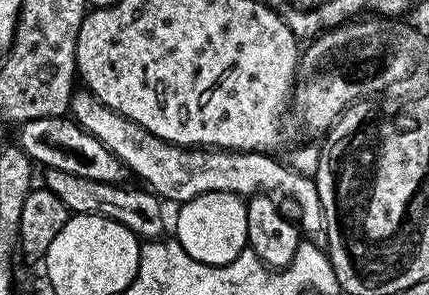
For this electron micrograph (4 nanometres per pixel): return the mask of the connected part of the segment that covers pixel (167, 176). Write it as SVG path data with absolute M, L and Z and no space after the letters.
M76 91L70 106L71 120L81 125L98 143L110 147L118 159L128 168L133 178L141 177L143 184L165 202L183 203L210 191L237 193L245 199L253 195L276 195L281 189L300 208L298 224L305 234L324 233L324 208L318 195L315 180L299 174L283 160L275 161L275 156L265 153L242 153L235 149L206 149L172 145L158 139L146 127L126 119L106 107L92 93Z

